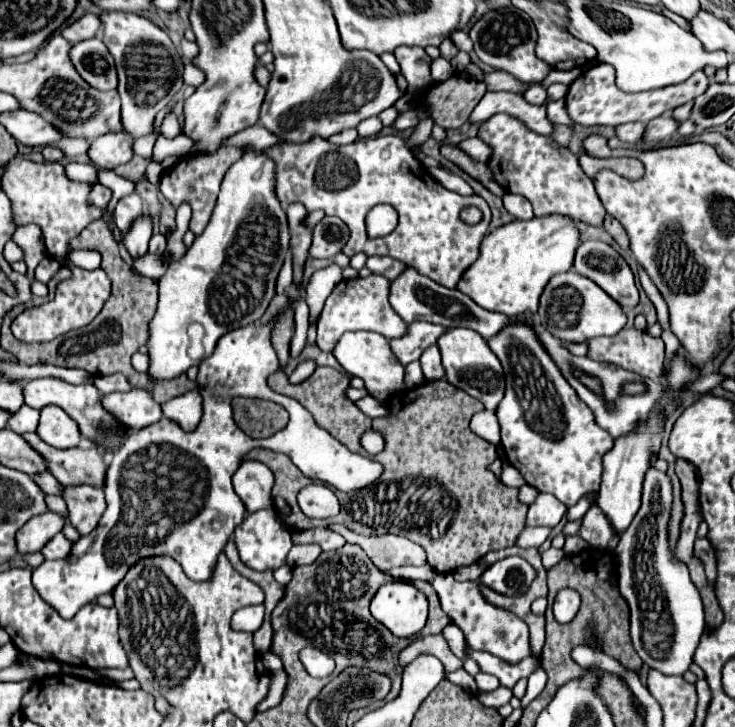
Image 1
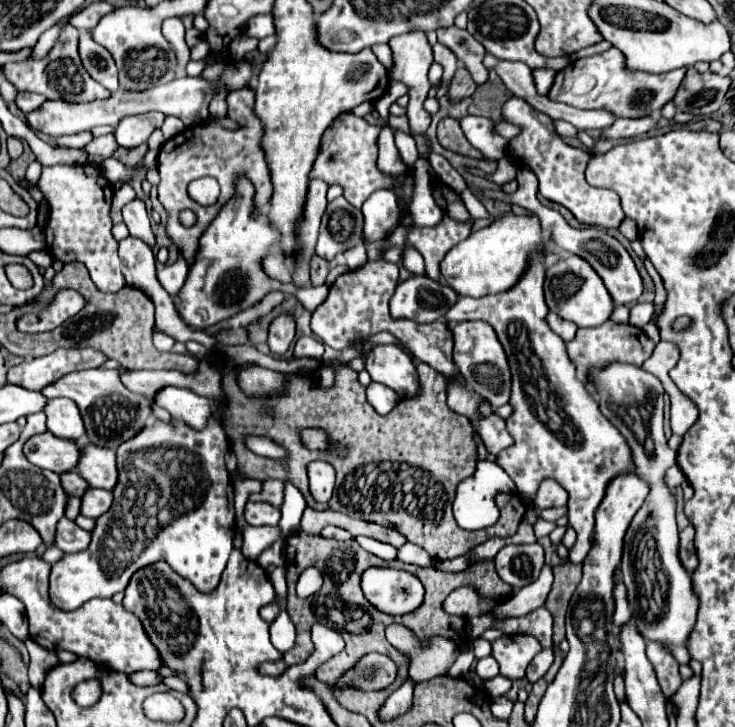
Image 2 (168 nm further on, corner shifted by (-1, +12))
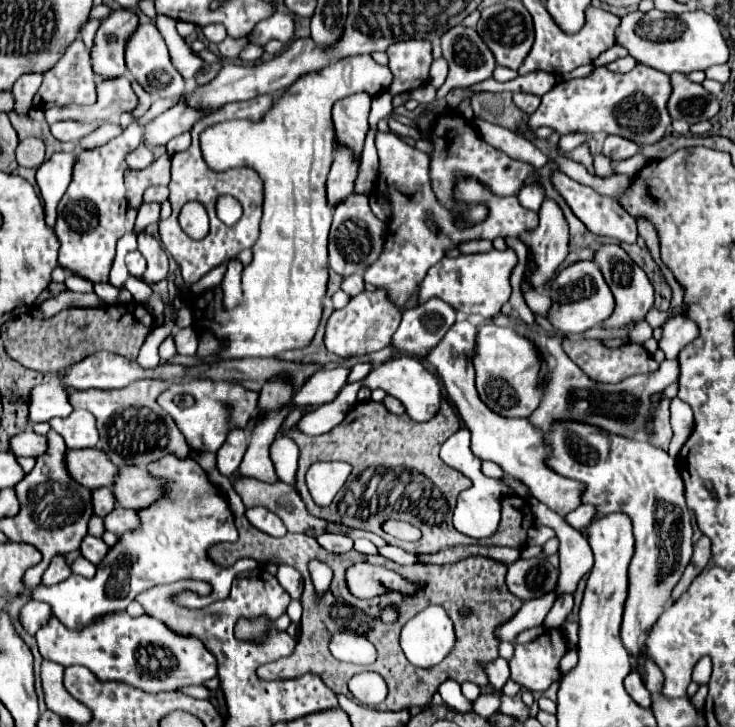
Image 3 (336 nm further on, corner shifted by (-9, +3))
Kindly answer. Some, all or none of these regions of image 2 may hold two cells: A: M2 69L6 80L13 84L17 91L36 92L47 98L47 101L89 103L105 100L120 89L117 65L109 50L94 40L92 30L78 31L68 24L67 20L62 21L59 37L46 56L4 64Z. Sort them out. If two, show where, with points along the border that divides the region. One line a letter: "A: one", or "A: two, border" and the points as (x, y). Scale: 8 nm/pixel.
A: two, border (80, 31), (77, 38), (77, 53), (82, 66), (96, 81), (112, 92)

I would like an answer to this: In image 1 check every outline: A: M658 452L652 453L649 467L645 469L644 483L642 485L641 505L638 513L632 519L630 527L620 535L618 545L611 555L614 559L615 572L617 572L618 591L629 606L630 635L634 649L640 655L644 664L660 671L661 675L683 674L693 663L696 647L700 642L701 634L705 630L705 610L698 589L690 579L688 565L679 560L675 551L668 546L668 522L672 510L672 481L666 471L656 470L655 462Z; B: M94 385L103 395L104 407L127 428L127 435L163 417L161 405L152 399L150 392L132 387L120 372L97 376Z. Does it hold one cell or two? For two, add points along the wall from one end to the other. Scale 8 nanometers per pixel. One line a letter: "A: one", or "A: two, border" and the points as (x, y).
A: one
B: two, border (133, 389), (115, 391), (103, 395)

